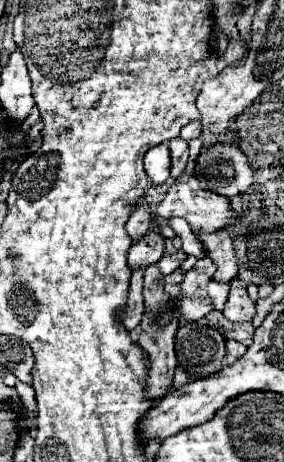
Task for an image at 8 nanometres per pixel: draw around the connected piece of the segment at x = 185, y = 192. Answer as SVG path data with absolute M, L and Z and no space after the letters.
M183 172L179 178L173 180L167 196L163 202L159 202L157 206L157 214L163 216L163 218L173 218L173 216L179 216L179 218L185 218L193 232L199 236L199 234L205 234L205 232L217 232L217 230L229 230L233 228L239 220L233 216L233 210L229 206L229 200L223 198L223 196L217 196L213 192L205 192L199 188L197 184L197 178L189 176L187 172Z

